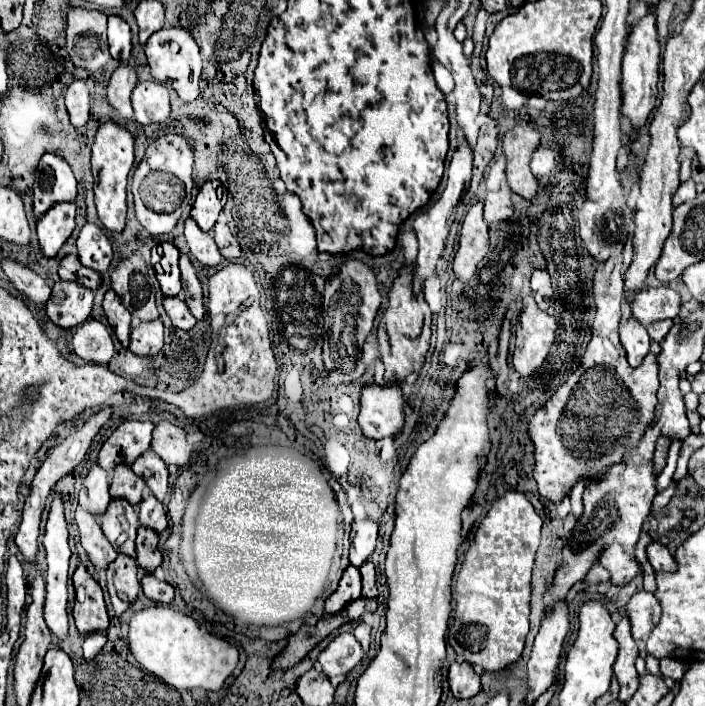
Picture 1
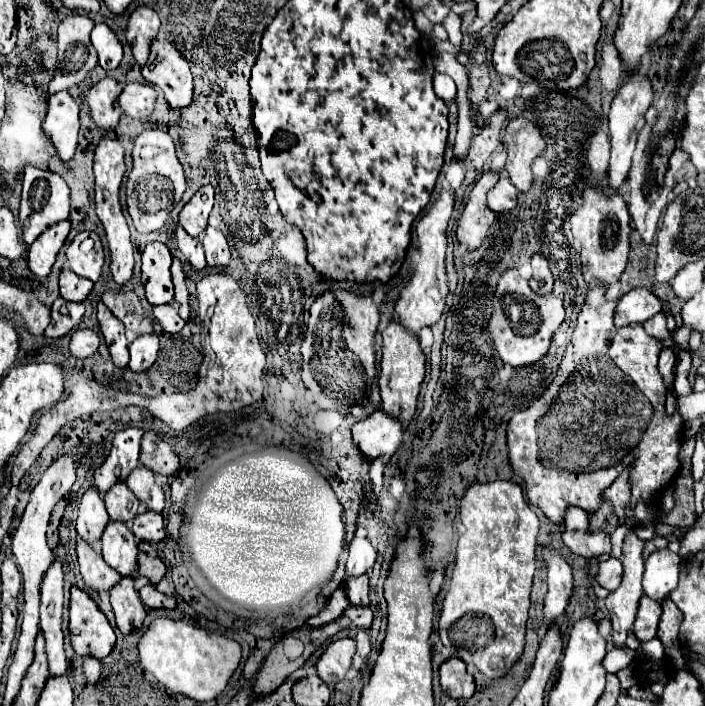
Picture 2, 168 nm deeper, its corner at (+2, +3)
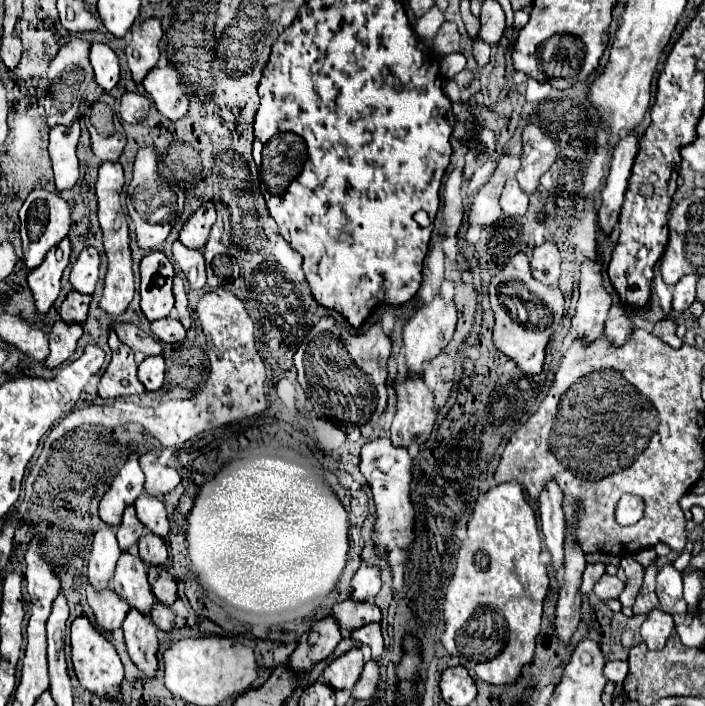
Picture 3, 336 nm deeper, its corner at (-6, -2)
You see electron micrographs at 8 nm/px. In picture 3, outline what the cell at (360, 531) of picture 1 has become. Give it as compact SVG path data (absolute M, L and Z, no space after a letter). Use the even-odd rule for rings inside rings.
M362 564L352 578L352 592L350 600L356 602L374 602L374 596L380 590L380 568Z

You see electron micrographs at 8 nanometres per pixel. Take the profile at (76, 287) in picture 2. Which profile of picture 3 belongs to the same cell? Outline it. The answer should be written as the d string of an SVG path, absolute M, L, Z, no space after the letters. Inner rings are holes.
M70 292L60 306L60 318L68 324L84 324L90 300L92 300L90 296L84 296L80 292Z

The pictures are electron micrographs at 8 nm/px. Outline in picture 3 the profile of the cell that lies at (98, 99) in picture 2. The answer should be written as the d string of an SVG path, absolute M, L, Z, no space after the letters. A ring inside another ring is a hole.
M88 128L90 132L90 142L92 142L92 152L100 162L118 162L124 150L124 140L120 140L116 134L110 138L100 136L94 128Z

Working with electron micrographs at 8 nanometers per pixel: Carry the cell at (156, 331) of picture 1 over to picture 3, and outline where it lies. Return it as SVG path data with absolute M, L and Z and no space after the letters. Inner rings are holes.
M150 356L138 366L138 380L144 384L148 392L154 392L164 382L164 358L162 356Z

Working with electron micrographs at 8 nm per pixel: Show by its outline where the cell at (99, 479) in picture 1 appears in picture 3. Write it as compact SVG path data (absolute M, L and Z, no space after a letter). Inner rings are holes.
M102 524L98 534L94 536L92 556L88 562L88 580L94 590L104 590L108 586L118 558L120 546L116 540L116 528Z

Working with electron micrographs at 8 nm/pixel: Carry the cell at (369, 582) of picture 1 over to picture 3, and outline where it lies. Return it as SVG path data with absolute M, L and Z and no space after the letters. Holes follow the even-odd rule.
M352 600L334 604L330 610L330 616L338 622L342 632L352 632L356 628L362 628L364 624L382 620L378 606L368 602L352 602Z

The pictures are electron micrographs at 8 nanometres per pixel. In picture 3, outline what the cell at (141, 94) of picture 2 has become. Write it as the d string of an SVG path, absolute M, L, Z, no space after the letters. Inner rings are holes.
M126 92L126 94L122 94L118 114L120 114L120 118L124 122L128 122L128 124L142 122L146 118L148 110L150 110L150 98L142 96L138 92Z

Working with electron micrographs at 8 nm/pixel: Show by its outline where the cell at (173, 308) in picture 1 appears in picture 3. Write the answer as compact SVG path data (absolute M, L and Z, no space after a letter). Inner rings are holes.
M168 316L168 318L162 318L162 320L152 322L152 324L150 324L150 330L152 330L152 334L154 334L160 342L166 342L166 344L182 342L184 336L186 336L184 326L182 326L180 320L174 318L174 316Z

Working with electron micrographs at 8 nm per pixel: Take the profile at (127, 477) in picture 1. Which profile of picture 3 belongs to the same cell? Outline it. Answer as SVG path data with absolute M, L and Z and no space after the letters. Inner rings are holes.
M128 506L124 516L122 516L122 524L120 528L116 528L116 536L118 536L118 544L120 548L126 552L130 550L142 536L144 536L144 526L140 524L140 520L136 518L134 506Z

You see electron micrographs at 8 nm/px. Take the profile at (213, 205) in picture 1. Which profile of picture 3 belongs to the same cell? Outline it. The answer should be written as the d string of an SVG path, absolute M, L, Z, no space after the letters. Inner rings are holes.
M204 202L190 218L188 222L182 226L180 230L180 242L186 246L186 248L202 248L208 240L208 232L212 228L212 224L216 222L216 210L214 210L214 204L212 202Z

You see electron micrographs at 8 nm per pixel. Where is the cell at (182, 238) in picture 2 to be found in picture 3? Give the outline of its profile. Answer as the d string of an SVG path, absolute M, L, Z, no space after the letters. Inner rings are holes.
M176 240L172 244L172 262L184 272L192 290L200 290L206 286L206 264L200 250L190 250Z

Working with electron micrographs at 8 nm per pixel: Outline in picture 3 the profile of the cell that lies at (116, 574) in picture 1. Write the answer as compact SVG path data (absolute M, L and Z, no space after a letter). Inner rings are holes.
M130 610L126 620L124 620L124 640L128 654L132 662L138 666L140 672L144 672L148 678L156 674L158 668L158 636L156 636L156 626L144 618L138 610Z

